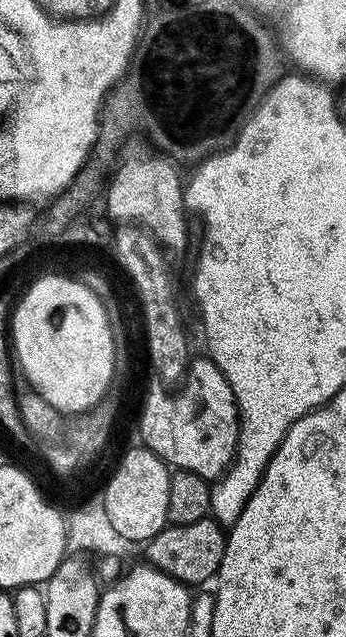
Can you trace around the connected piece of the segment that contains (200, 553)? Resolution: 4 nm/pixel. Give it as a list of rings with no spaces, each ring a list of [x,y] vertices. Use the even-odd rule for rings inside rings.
[[[212,516],[195,520],[195,524],[179,524],[178,526],[167,524],[150,542],[144,543],[144,561],[148,565],[155,567],[159,572],[163,572],[175,580],[184,582],[190,588],[196,588],[200,582],[205,582],[208,578],[209,581],[216,579],[217,569],[221,567],[221,561],[223,560],[226,537],[226,531],[223,529],[221,523]]]

